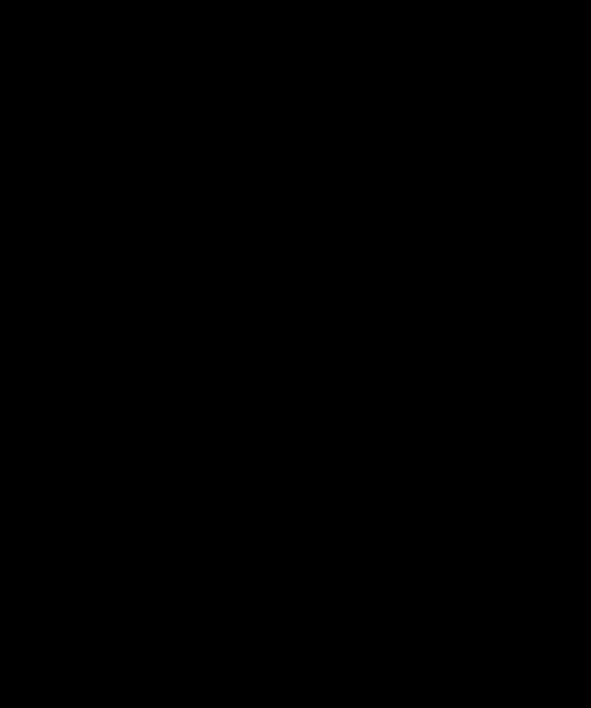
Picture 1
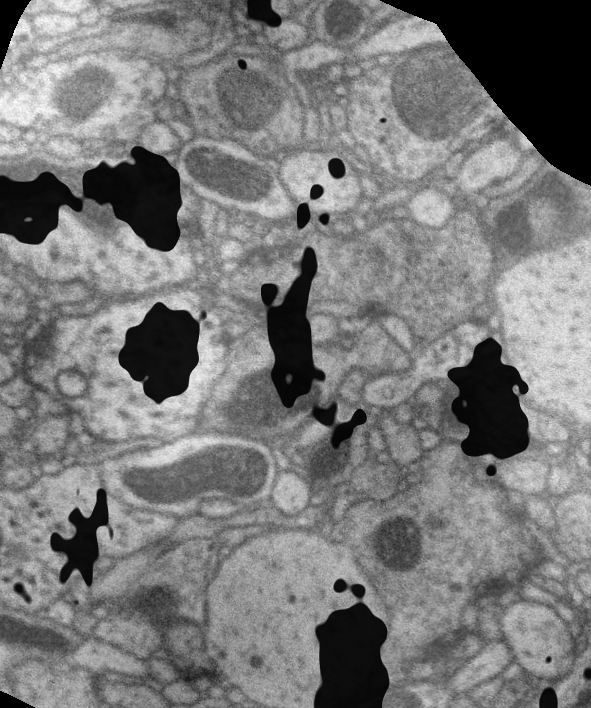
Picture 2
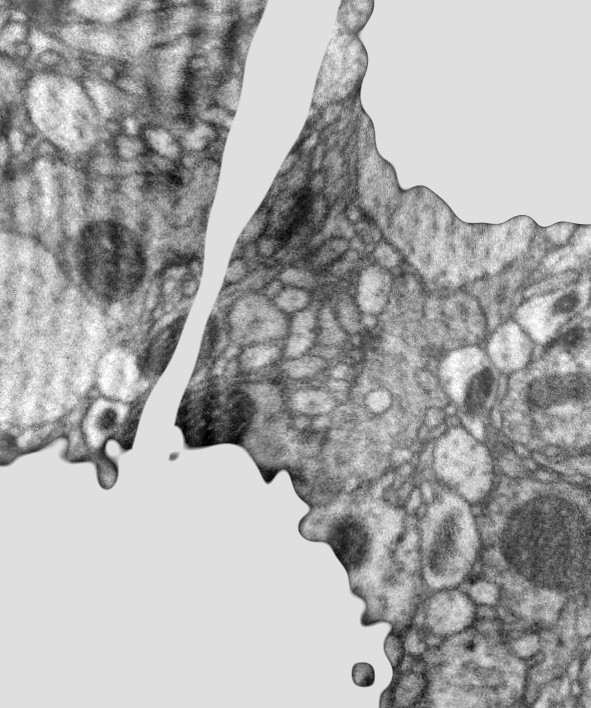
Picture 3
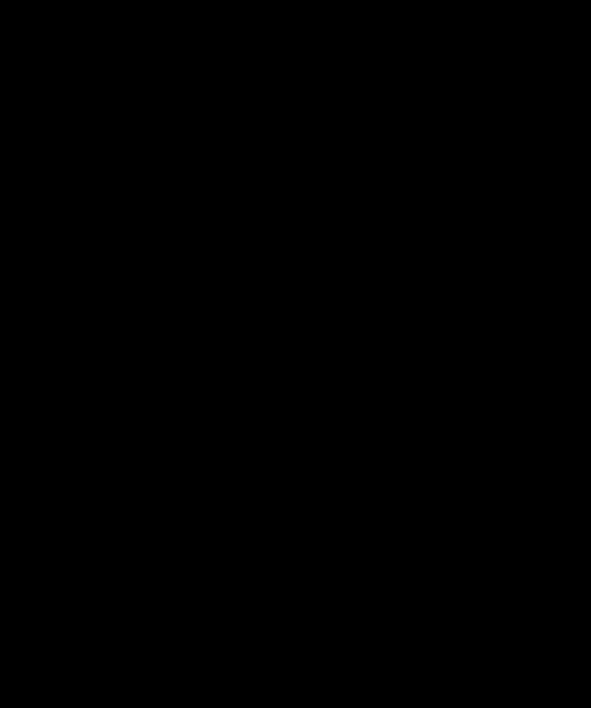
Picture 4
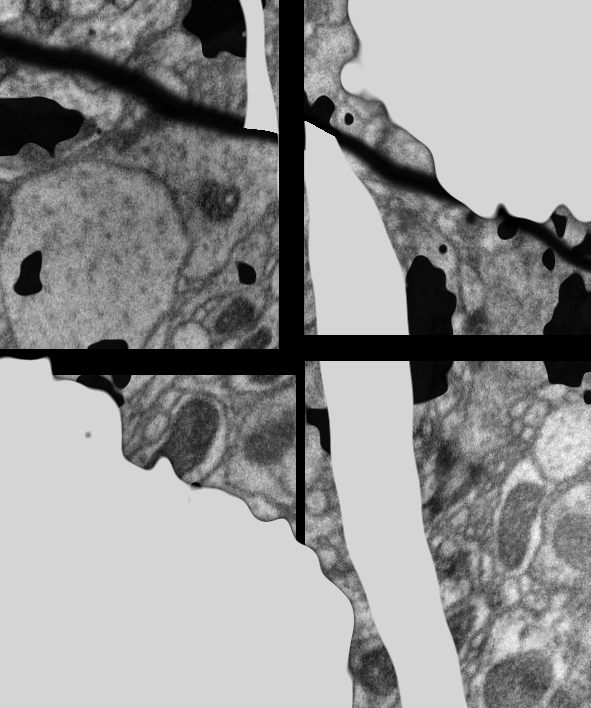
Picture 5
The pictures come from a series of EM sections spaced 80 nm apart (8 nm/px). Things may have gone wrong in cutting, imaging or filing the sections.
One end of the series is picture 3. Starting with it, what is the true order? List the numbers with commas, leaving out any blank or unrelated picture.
3, 2, 5

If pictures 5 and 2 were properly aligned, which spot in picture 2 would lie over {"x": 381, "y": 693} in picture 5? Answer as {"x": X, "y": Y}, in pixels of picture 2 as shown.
{"x": 75, "y": 178}

